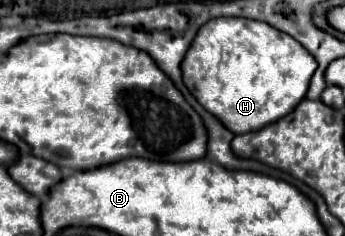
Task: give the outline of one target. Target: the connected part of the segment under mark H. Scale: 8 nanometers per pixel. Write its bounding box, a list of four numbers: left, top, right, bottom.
[184,17,316,135]

